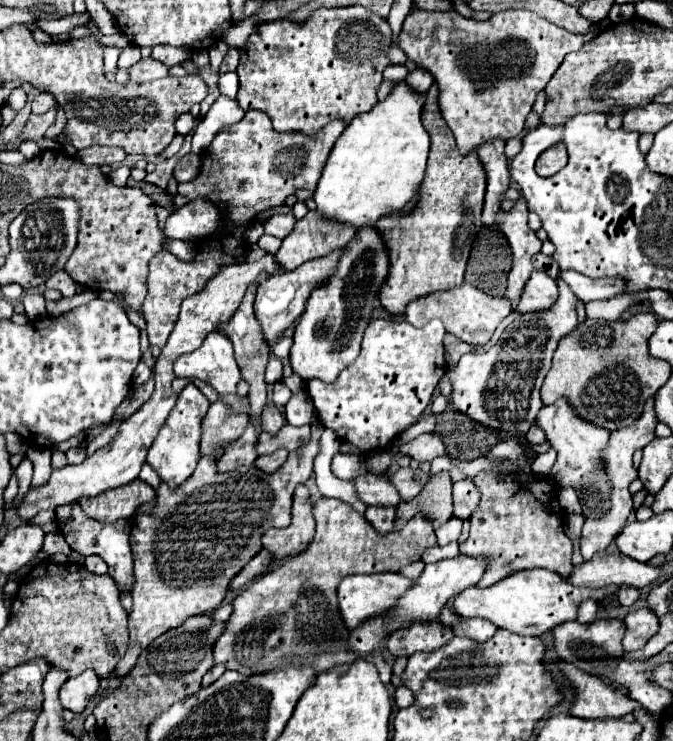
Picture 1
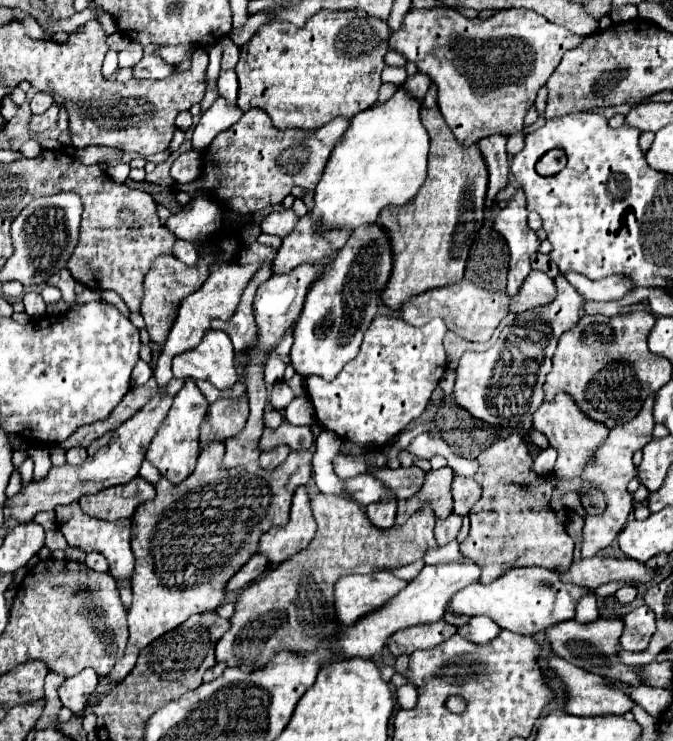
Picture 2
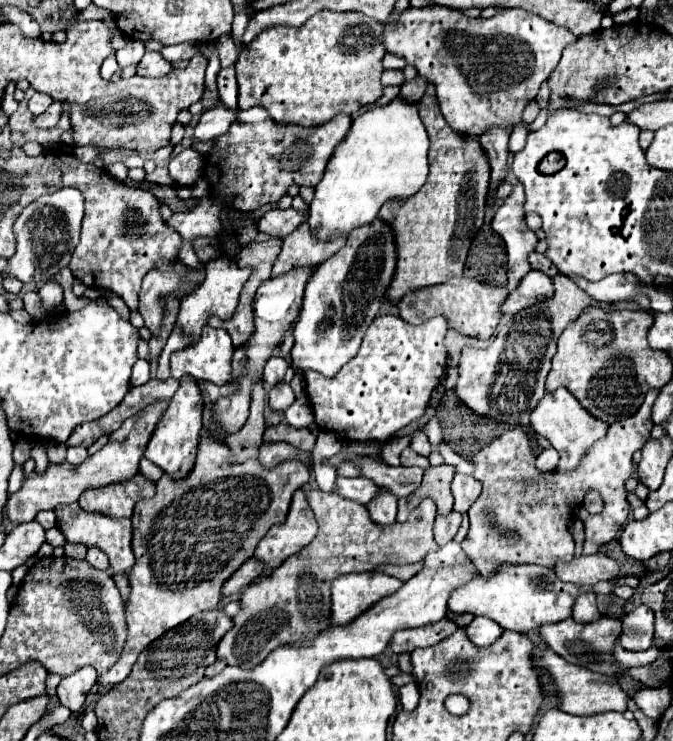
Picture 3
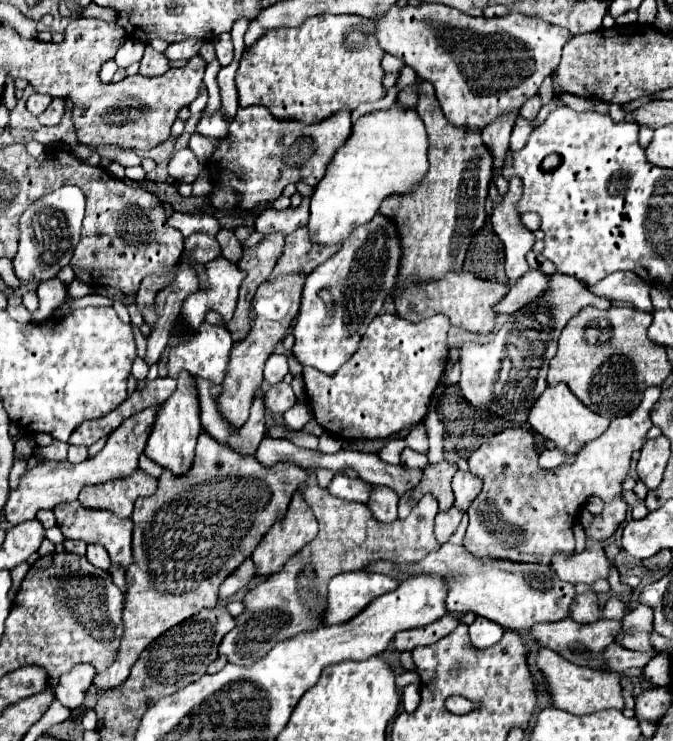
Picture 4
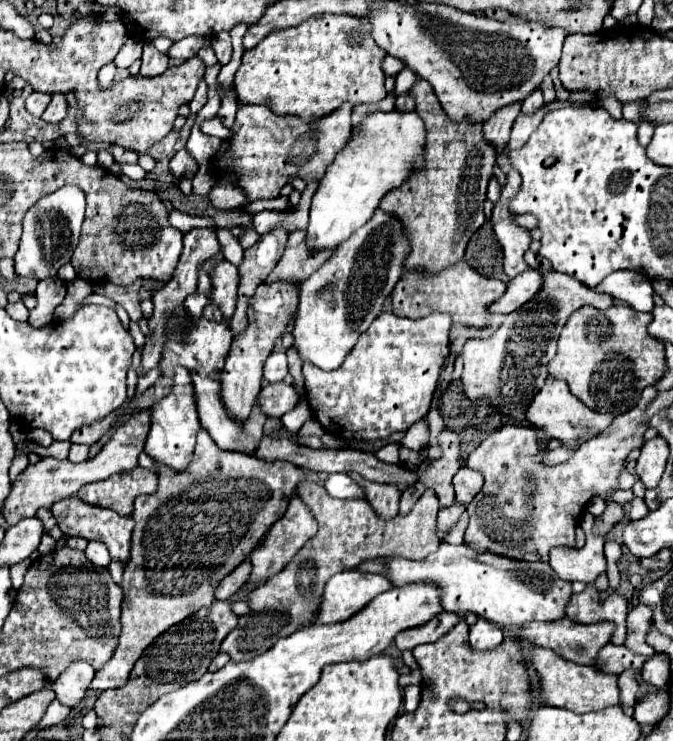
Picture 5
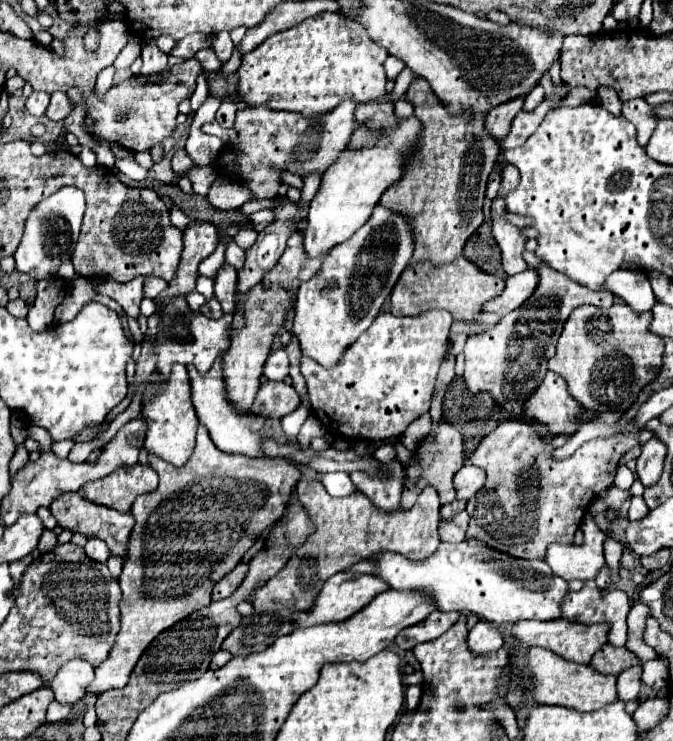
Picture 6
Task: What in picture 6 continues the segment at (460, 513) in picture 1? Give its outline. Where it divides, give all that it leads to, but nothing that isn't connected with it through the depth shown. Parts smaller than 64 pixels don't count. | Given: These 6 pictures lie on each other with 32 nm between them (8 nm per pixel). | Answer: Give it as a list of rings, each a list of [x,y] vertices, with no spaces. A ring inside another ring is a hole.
[[[464,464],[456,476],[454,476],[454,488],[456,488],[456,498],[458,500],[470,500],[478,490],[482,490],[486,480],[486,474],[470,464]]]

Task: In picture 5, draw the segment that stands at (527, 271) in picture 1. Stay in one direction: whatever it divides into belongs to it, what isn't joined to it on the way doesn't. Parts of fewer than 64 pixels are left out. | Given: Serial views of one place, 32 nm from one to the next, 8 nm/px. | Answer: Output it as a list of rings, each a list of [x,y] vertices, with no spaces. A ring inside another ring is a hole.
[[[512,170],[506,180],[508,182],[502,190],[500,202],[492,210],[492,226],[504,250],[504,272],[508,274],[508,278],[516,278],[518,274],[528,270],[528,264],[524,262],[524,252],[530,248],[532,236],[526,228],[514,224],[514,214],[510,210],[510,200],[518,194],[522,178],[518,178],[518,172]]]

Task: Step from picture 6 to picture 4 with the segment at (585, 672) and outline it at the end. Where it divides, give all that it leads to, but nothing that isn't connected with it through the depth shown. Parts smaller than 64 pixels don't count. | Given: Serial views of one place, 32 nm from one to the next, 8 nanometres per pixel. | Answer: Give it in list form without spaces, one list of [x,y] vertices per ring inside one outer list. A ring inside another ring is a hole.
[[[542,648],[538,652],[538,668],[544,672],[554,706],[560,710],[566,710],[570,714],[590,714],[598,710],[624,710],[624,696],[622,696],[622,686],[620,686],[620,676],[616,672],[596,672],[586,666],[576,666],[568,660],[564,660],[560,654],[554,654],[550,648]]]

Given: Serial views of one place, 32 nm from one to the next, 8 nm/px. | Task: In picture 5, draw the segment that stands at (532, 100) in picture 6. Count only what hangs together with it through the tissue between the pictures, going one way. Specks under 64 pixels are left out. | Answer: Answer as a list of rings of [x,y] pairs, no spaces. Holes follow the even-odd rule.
[[[536,90],[534,94],[530,94],[530,98],[526,98],[526,102],[522,102],[522,114],[530,114],[530,116],[532,116],[542,104],[544,104],[542,92]]]

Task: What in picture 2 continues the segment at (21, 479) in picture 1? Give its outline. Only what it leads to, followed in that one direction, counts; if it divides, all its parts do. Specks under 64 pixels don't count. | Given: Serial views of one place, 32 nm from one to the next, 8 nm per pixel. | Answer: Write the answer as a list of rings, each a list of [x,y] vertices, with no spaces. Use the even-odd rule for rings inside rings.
[[[27,458],[17,470],[22,479],[22,487],[24,487],[33,479],[34,463],[30,458]]]

